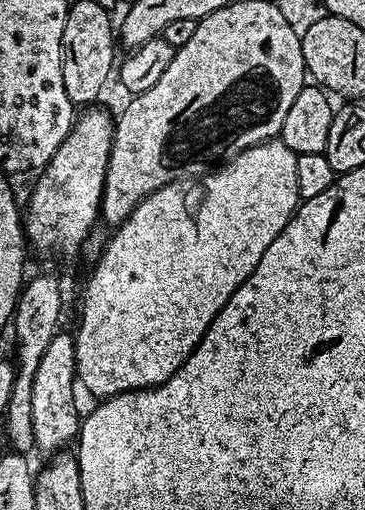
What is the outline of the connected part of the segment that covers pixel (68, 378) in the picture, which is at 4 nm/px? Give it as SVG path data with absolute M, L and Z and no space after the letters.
M59 332L44 351L40 368L36 368L36 380L32 380L32 436L37 453L53 456L59 450L67 449L77 439L80 429L78 402L74 399L77 373L74 334Z

